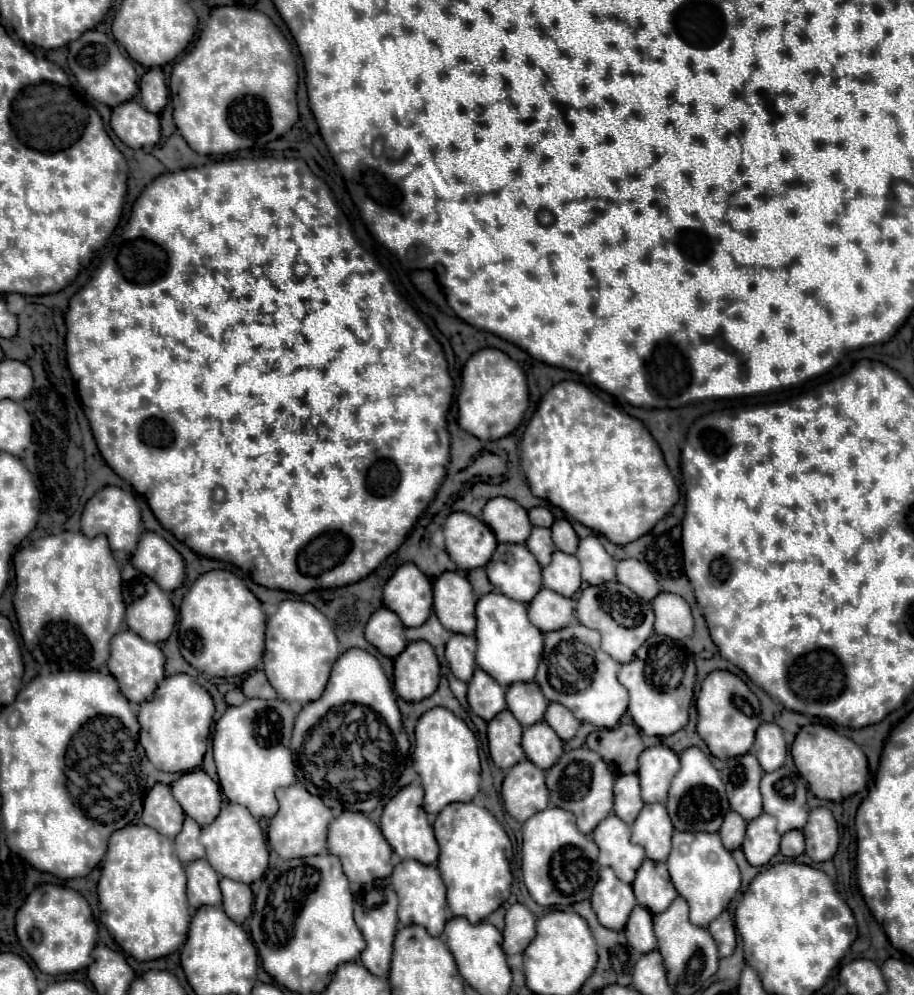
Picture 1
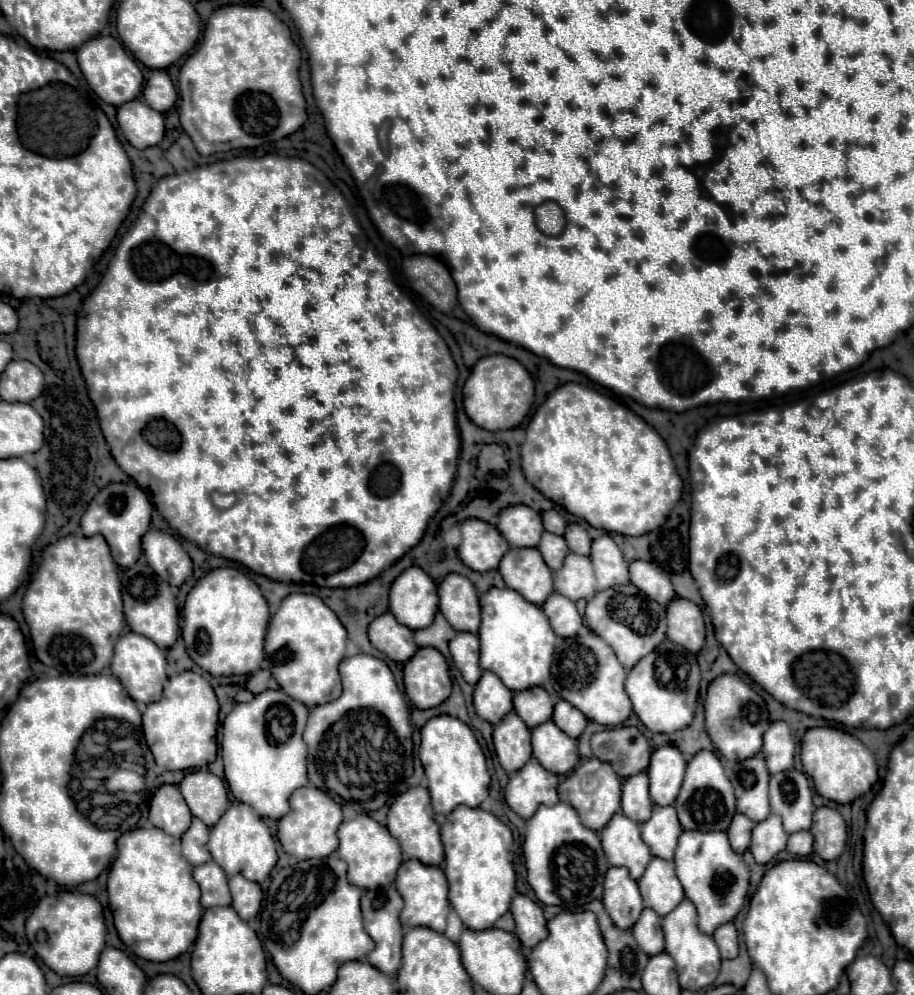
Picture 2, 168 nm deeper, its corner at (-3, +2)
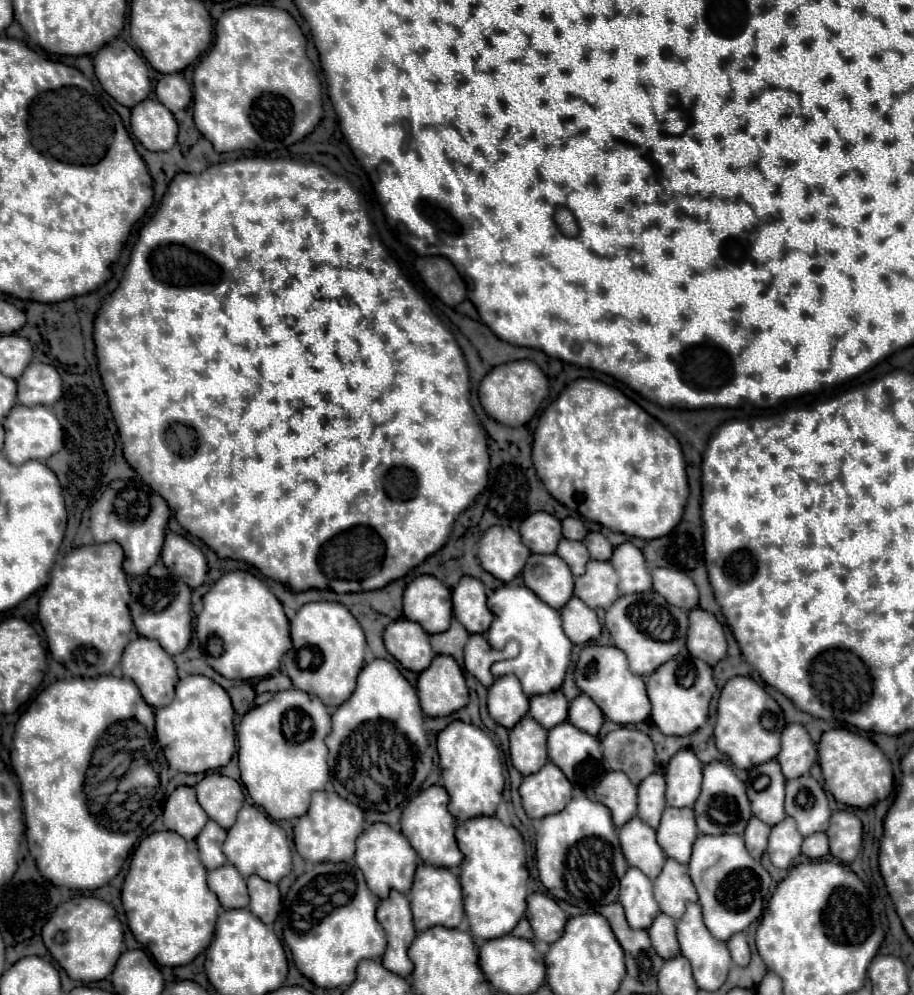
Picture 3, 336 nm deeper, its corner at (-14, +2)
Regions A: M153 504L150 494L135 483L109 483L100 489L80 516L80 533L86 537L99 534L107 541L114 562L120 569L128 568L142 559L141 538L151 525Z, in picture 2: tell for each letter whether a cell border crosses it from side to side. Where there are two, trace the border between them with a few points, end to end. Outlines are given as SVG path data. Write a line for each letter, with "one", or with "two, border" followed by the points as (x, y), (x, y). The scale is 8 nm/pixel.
A: one

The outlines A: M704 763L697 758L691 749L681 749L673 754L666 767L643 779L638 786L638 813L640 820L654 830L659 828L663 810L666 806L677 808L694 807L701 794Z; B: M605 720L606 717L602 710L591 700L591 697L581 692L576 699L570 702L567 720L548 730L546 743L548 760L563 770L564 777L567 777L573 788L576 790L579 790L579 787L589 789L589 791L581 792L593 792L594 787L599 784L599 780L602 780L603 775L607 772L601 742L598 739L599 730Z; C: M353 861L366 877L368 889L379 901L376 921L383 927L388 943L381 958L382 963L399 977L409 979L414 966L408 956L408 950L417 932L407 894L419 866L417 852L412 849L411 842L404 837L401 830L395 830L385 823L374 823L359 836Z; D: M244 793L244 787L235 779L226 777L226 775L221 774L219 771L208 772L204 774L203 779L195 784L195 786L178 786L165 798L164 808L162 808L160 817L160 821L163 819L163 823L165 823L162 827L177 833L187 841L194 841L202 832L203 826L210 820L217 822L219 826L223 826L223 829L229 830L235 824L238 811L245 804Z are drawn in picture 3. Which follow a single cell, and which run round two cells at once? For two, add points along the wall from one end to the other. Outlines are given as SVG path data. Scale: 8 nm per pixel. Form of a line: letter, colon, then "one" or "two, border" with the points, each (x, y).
A: two, border (662, 770), (665, 781), (666, 805)
B: two, border (566, 721), (569, 721), (584, 732), (597, 736)
C: two, border (406, 895), (403, 892), (392, 889), (388, 895), (379, 901)
D: two, border (194, 786), (198, 804), (210, 819)

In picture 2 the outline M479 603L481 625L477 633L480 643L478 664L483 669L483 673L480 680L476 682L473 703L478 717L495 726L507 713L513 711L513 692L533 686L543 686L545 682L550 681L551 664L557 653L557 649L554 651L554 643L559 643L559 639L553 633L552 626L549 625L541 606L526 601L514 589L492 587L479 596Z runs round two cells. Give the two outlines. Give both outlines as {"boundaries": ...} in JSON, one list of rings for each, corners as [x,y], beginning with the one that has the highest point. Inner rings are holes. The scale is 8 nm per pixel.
{"boundaries":[[[[509,587],[488,589],[486,593],[479,596],[479,603],[481,606],[481,625],[477,635],[480,643],[478,664],[481,669],[495,673],[504,682],[504,685],[507,685],[508,689],[513,692],[529,689],[533,686],[543,686],[545,682],[550,681],[551,664],[557,653],[557,649],[554,651],[554,643],[559,643],[559,639],[553,633],[552,626],[549,625],[541,606],[526,601],[520,593]]],[[[483,670],[480,680],[476,682],[474,688],[473,703],[478,717],[495,726],[507,713],[513,711],[513,691],[508,689],[507,685],[504,685],[504,682],[501,681],[500,677],[497,677],[495,673]]]]}

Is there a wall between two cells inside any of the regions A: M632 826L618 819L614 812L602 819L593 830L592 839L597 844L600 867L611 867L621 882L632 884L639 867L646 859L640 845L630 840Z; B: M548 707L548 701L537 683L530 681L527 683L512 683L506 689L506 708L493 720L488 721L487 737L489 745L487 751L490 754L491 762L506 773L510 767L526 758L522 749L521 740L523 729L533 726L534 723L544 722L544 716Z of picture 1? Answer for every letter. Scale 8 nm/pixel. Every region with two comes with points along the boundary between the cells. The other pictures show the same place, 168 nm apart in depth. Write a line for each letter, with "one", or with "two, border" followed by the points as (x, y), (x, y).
A: one
B: two, border (506, 708), (514, 718), (523, 728)

